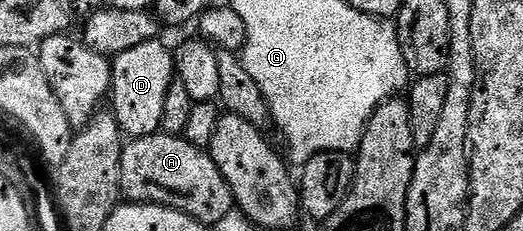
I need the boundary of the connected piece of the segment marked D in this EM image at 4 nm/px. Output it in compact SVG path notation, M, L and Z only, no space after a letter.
M157 39L138 44L128 51L113 56L112 62L112 87L110 90L110 112L120 125L121 134L125 138L151 137L154 133L161 132L162 107L166 103L166 91L170 91L170 83L176 77L176 58L171 48L163 45L163 40Z

